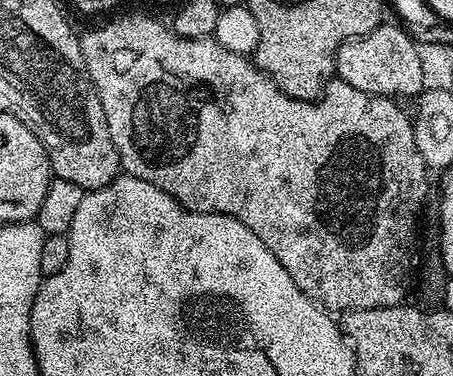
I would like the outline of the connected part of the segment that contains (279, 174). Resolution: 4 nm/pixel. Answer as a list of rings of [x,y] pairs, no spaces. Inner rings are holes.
[[[121,16],[118,20],[113,20],[110,24],[105,24],[102,28],[97,28],[94,32],[87,33],[86,36],[82,35],[80,41],[83,62],[91,74],[91,82],[99,94],[99,102],[103,106],[105,117],[107,118],[107,130],[111,130],[111,142],[119,154],[122,169],[128,175],[135,178],[143,178],[143,182],[151,182],[152,185],[160,185],[162,188],[168,189],[175,196],[180,196],[181,200],[185,201],[185,204],[193,205],[193,208],[200,210],[208,209],[215,214],[227,214],[228,216],[234,216],[239,222],[243,222],[243,226],[247,226],[247,230],[259,234],[263,246],[267,246],[267,250],[271,250],[271,254],[275,254],[275,258],[279,258],[279,262],[283,262],[283,270],[287,270],[287,274],[291,274],[295,286],[299,286],[299,290],[303,294],[310,296],[314,302],[320,304],[326,310],[332,310],[334,313],[338,312],[337,314],[344,314],[346,312],[354,312],[355,310],[383,309],[395,306],[394,301],[405,292],[406,285],[409,284],[411,266],[414,261],[414,241],[409,237],[409,226],[413,221],[422,217],[420,215],[421,207],[425,204],[425,195],[429,192],[429,176],[431,177],[430,169],[426,168],[423,162],[423,154],[419,154],[419,146],[415,146],[413,121],[408,115],[405,117],[401,113],[401,108],[397,105],[400,103],[396,99],[387,96],[368,96],[363,90],[355,90],[355,86],[351,86],[339,78],[334,78],[325,85],[325,91],[321,93],[318,99],[314,101],[293,100],[285,92],[280,92],[277,89],[276,82],[270,76],[266,76],[257,67],[256,63],[251,62],[250,57],[231,54],[231,50],[223,50],[223,46],[219,46],[216,40],[212,38],[207,40],[192,40],[191,38],[176,36],[168,23],[160,24],[159,21],[152,20],[149,16]]]

